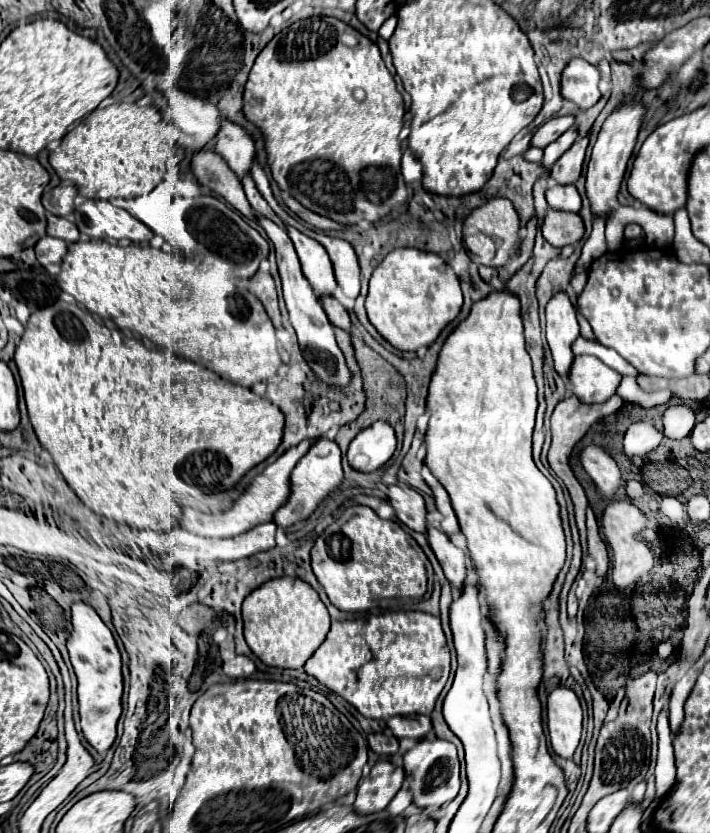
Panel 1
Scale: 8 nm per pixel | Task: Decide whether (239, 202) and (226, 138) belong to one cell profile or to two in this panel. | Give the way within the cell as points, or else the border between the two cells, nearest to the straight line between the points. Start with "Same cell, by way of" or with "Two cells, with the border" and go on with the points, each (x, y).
Two cells, with the border (211, 145), (215, 153), (218, 153), (223, 158), (223, 161), (227, 162), (231, 171), (235, 173), (235, 177), (241, 179)

